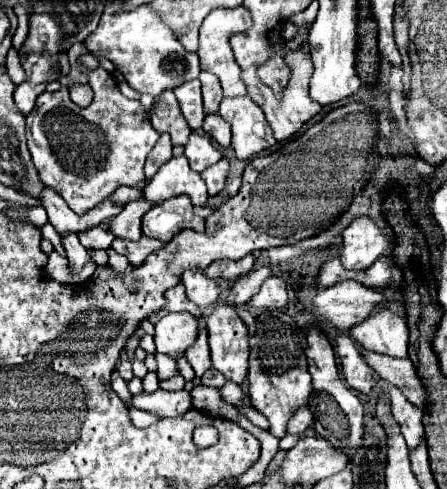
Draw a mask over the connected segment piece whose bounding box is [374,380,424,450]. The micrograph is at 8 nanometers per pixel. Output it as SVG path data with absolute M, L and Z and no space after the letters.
M380 380L374 388L376 394L388 392L390 394L390 406L392 406L392 414L398 420L402 434L406 438L406 444L410 450L414 450L418 444L424 442L424 426L422 426L422 410L414 404L410 404L402 392L398 388L394 388L392 384L386 384L384 380Z

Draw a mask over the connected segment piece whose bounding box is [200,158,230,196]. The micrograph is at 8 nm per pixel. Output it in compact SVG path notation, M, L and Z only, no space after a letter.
M226 158L218 160L216 164L212 164L210 168L206 168L200 176L204 178L206 186L208 186L208 194L210 196L216 196L224 190L224 184L226 184L226 178L228 178L228 172L230 172L230 164Z

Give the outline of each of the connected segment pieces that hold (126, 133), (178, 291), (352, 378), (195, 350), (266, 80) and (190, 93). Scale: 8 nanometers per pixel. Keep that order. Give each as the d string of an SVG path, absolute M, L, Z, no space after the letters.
M100 66L88 72L88 84L94 90L94 100L88 108L72 104L68 90L62 86L58 92L42 92L34 104L34 112L26 116L26 142L32 154L38 178L54 188L76 214L86 214L104 198L110 198L120 186L134 186L144 180L144 160L158 142L160 134L148 120L148 110L140 100L130 100L120 94L114 78Z
M182 284L170 288L170 290L166 292L166 300L168 300L168 304L166 304L166 310L168 310L168 312L182 312L182 310L186 310L186 312L192 312L196 318L202 316L202 310L200 310L194 302L188 300L186 290L184 290Z
M342 334L336 340L336 344L338 344L336 352L338 352L340 362L342 362L342 374L344 374L346 384L356 392L370 394L374 384L380 380L378 374L364 362L360 350L356 348L356 344L350 336Z
M204 326L200 328L196 344L186 350L186 360L192 364L196 376L202 376L212 366L212 362L210 362L210 348L208 348L208 332L206 332Z
M278 52L278 56L272 56L258 68L258 78L262 80L262 84L270 86L276 96L282 96L282 88L286 88L286 82L290 80L290 68L286 68L282 52Z
M188 80L182 86L174 88L174 94L180 102L180 108L184 112L184 118L192 130L200 128L204 122L204 110L202 110L202 94L200 94L200 80Z

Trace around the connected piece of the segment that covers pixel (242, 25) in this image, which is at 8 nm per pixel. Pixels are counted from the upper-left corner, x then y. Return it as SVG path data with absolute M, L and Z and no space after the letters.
M244 6L238 8L216 8L214 12L210 12L206 16L206 20L200 26L200 66L202 70L208 70L212 74L216 74L220 78L224 96L244 96L246 88L240 82L240 68L234 60L232 48L230 48L230 36L238 34L238 32L246 32L246 28L250 28L252 24L252 16Z

